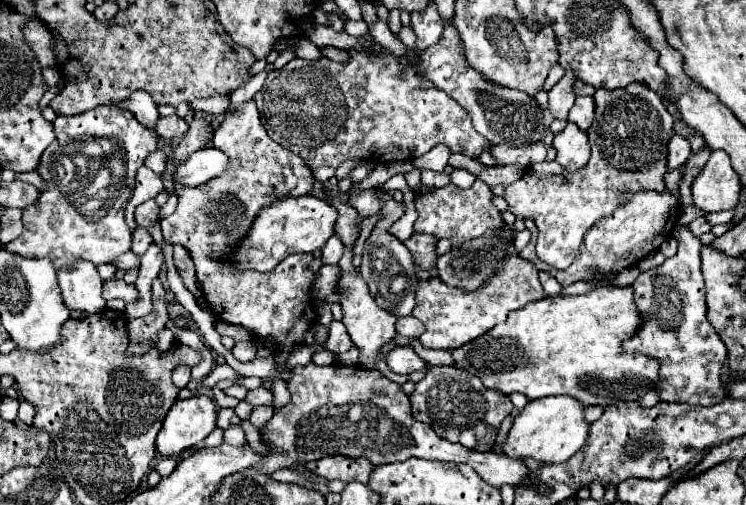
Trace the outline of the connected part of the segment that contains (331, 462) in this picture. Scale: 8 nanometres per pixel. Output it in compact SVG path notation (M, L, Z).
M331 455L331 457L323 457L319 461L305 463L305 469L327 481L339 479L343 483L351 483L351 481L369 483L369 477L375 467L365 457L353 459L353 457L343 457L343 455Z

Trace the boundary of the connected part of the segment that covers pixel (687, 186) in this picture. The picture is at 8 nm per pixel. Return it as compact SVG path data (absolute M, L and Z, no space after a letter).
M703 147L701 151L691 151L689 159L685 161L685 173L679 185L679 195L681 195L681 205L693 205L693 197L691 197L691 185L695 181L695 177L701 173L703 165L707 163L711 155L709 147Z

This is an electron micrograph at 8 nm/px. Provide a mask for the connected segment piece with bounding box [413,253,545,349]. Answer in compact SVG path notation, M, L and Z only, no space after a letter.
M517 253L509 255L507 261L503 261L503 269L487 281L487 285L479 291L465 293L455 291L447 287L439 277L433 277L429 281L419 283L417 291L417 307L413 315L425 325L425 333L419 337L421 345L427 349L457 349L483 333L487 333L497 323L505 321L509 311L521 309L531 301L543 299L543 287L537 277L537 267L521 259Z

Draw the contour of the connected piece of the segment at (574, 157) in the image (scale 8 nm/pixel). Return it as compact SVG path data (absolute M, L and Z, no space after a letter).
M567 123L567 127L555 135L553 147L557 149L557 163L565 167L567 171L579 171L587 165L589 159L589 143L587 135L579 131L573 123Z

